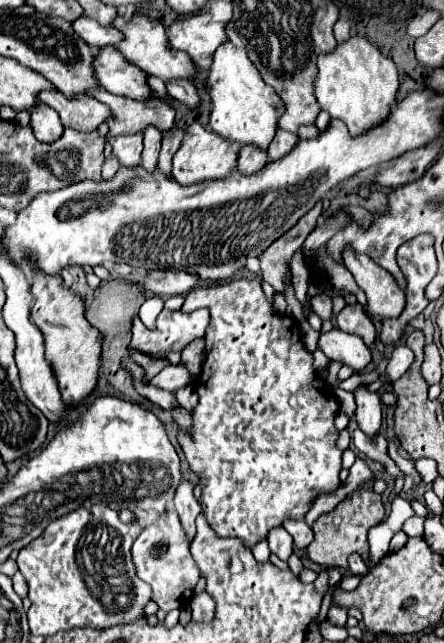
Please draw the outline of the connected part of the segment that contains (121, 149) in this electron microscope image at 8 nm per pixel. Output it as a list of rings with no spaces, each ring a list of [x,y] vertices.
[[[117,135],[117,137],[107,137],[107,141],[113,147],[113,155],[121,161],[121,165],[135,167],[141,163],[143,135]]]

